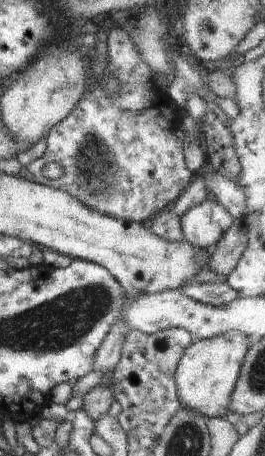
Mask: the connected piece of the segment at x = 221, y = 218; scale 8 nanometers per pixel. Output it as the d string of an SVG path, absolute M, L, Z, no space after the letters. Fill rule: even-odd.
M212 197L188 208L180 218L184 238L201 250L214 248L232 222L229 212Z

